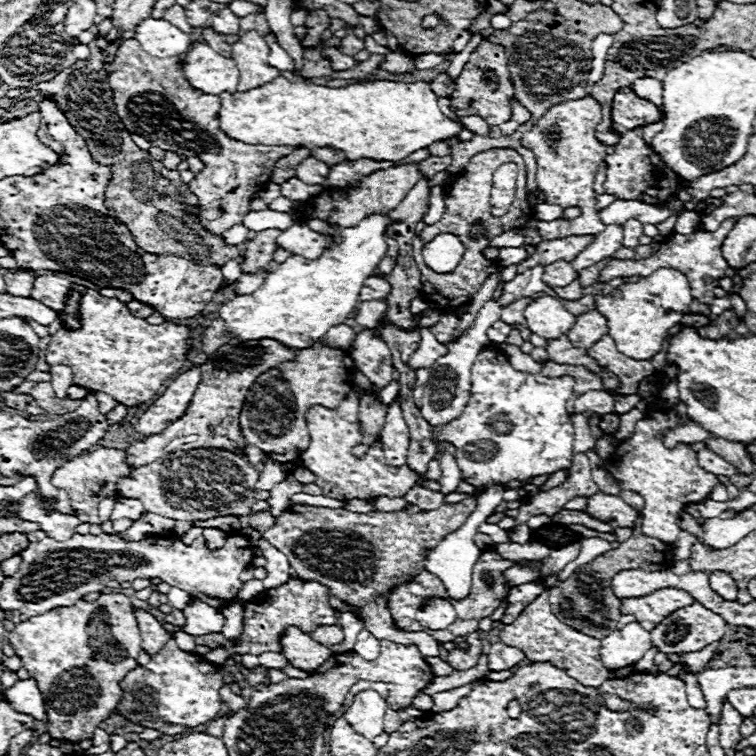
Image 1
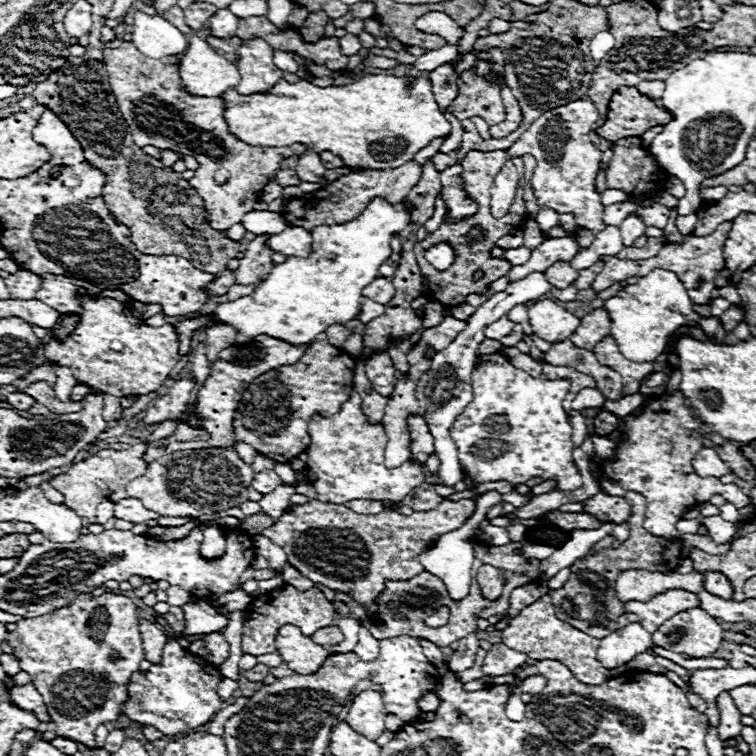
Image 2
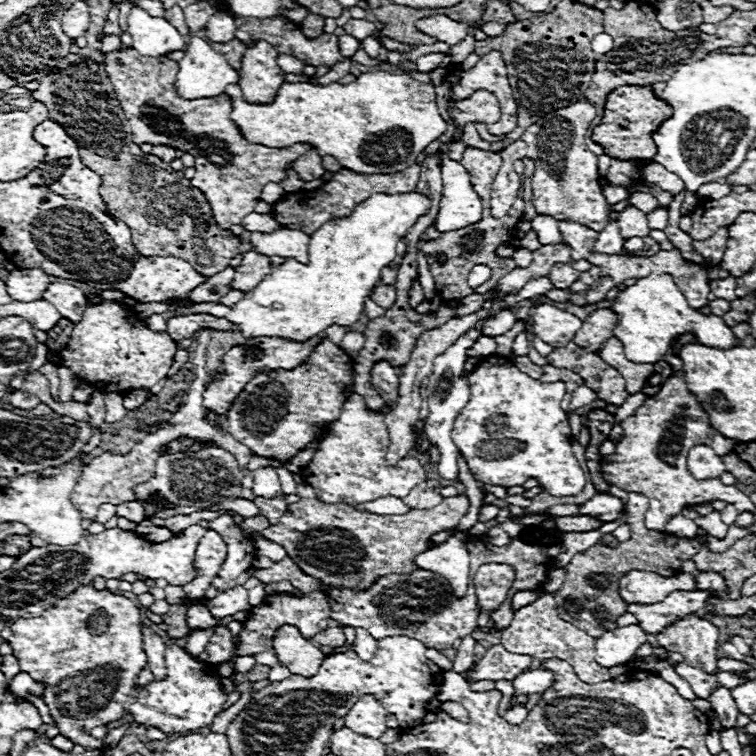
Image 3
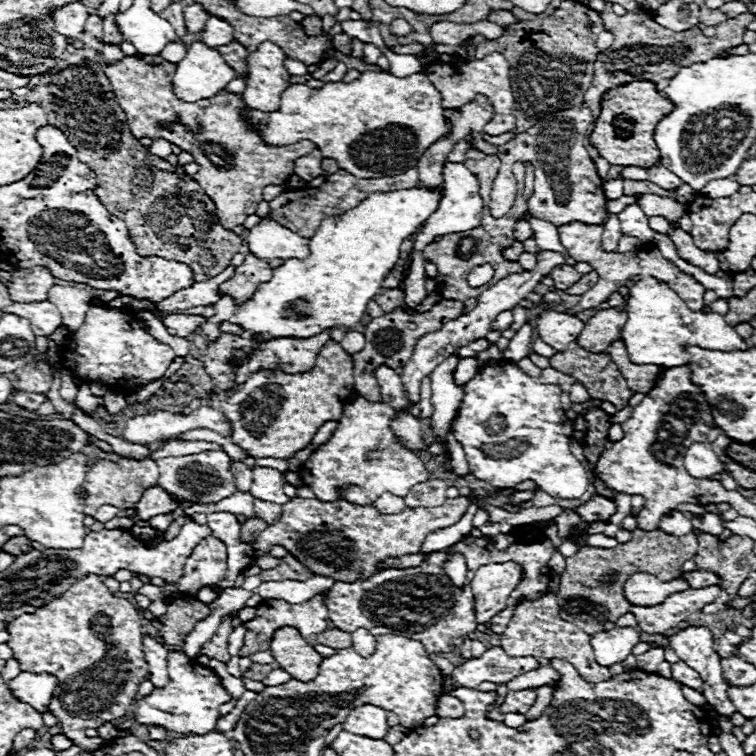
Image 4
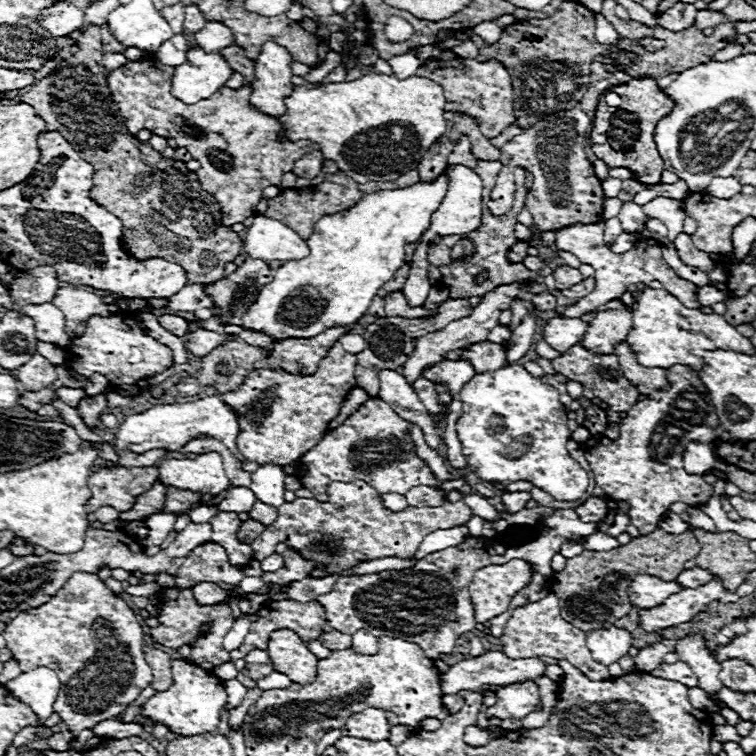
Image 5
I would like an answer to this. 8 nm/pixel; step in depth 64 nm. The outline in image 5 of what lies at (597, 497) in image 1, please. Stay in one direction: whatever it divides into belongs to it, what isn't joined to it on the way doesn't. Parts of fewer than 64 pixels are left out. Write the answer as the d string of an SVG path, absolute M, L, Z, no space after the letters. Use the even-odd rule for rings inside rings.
M592 496L582 506L576 508L576 514L578 514L578 518L582 522L600 522L608 514L608 506L606 506L606 502L602 498Z

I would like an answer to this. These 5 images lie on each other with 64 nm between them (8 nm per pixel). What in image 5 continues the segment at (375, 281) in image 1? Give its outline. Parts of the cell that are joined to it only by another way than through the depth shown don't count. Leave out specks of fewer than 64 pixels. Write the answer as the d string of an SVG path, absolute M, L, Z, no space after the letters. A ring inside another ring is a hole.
M392 292L392 294L386 294L384 296L386 304L384 304L384 310L386 310L386 316L402 316L402 318L426 318L426 316L436 316L438 310L426 310L422 306L418 308L412 308L406 304L406 298L402 292Z

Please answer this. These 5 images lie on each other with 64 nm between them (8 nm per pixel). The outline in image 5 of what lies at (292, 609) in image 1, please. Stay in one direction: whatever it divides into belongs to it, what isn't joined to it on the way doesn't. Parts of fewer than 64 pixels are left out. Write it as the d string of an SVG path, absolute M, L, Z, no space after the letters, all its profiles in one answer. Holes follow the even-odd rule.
M280 600L280 602L268 602L262 606L260 610L260 618L256 622L250 624L250 634L244 638L244 644L230 652L230 660L238 660L238 658L244 658L246 652L254 650L254 648L260 648L260 650L266 650L268 648L268 638L274 630L280 630L280 628L288 628L288 630L294 630L304 642L310 642L314 638L318 638L324 630L326 630L326 612L324 608L314 600L314 602L290 602L290 600Z

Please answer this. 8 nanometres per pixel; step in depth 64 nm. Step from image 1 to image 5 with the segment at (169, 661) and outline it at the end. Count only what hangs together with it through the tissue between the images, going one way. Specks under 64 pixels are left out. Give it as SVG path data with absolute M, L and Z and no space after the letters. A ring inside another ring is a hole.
M172 660L172 678L174 686L166 692L156 692L144 706L142 714L168 726L176 734L206 734L214 732L220 722L220 710L226 706L228 694L220 678L212 672L202 670L196 664L188 664L186 660Z

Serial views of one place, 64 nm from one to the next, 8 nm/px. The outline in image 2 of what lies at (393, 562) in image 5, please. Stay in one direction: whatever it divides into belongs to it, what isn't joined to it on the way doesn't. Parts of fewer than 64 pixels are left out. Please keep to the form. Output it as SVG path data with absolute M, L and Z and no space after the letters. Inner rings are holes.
M498 492L482 494L476 500L476 510L474 510L472 518L468 518L468 522L462 528L458 528L458 530L454 530L450 534L444 534L430 550L426 550L426 554L420 554L420 564L424 566L424 570L434 574L434 576L438 576L438 578L442 578L446 588L448 588L448 592L450 592L450 596L454 600L460 600L460 598L468 596L468 590L470 590L470 568L472 568L472 562L474 562L474 550L472 550L474 544L472 542L474 542L474 536L476 536L476 528L486 518L486 512L498 502L502 502L502 496Z

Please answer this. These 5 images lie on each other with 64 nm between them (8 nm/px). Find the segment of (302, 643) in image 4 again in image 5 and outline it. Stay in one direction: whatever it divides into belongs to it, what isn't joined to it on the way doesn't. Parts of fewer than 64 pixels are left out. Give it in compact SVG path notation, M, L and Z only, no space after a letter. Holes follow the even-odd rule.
M276 630L268 640L266 652L270 654L270 662L276 672L286 674L298 684L314 682L318 658L292 630Z

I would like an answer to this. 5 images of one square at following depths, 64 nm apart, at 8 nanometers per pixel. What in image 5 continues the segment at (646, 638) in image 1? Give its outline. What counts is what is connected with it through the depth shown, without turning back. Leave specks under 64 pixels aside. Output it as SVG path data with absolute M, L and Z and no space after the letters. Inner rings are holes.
M616 626L586 632L586 646L592 658L604 666L618 662L632 646L632 634Z

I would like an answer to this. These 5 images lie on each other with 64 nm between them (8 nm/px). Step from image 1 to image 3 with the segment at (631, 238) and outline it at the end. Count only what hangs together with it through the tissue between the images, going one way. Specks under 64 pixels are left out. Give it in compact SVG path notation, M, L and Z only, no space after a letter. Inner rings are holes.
M628 206L624 212L620 212L618 226L620 226L622 238L632 238L632 236L646 238L650 234L646 214L634 206Z

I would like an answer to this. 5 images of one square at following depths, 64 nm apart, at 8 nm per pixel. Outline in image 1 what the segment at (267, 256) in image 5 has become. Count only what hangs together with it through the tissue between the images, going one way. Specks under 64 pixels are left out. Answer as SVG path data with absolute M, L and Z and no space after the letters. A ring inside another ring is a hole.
M294 224L276 238L276 244L278 248L288 250L290 254L312 260L324 252L324 248L328 246L328 240L318 232L310 230L306 224Z

